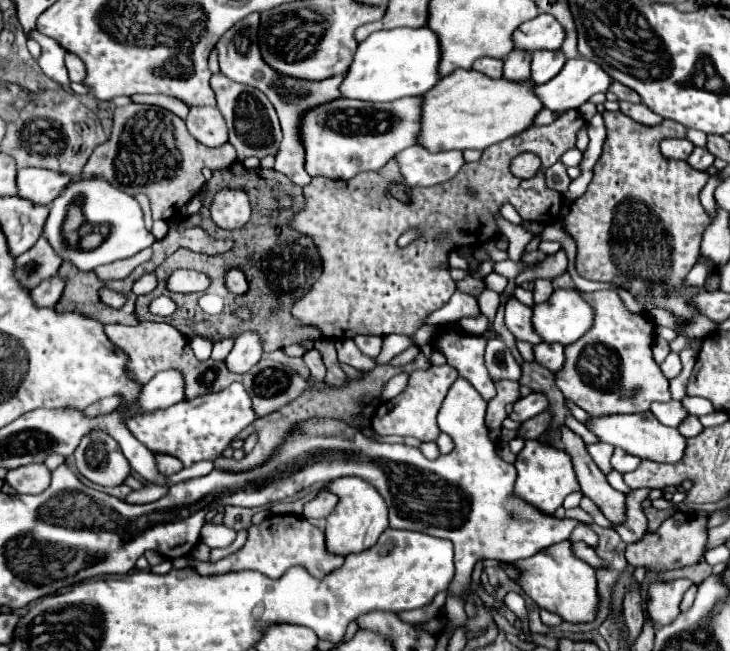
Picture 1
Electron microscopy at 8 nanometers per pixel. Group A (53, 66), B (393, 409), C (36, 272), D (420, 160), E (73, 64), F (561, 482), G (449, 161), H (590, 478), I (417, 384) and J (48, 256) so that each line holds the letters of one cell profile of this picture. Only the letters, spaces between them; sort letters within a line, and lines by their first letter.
A
B I
C J
D G
E
F
H

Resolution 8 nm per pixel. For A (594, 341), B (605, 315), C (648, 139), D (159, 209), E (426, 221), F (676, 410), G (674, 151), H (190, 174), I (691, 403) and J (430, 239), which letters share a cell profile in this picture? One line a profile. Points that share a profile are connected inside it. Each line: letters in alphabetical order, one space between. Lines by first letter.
A B
C
D H
E J
F
G
I

